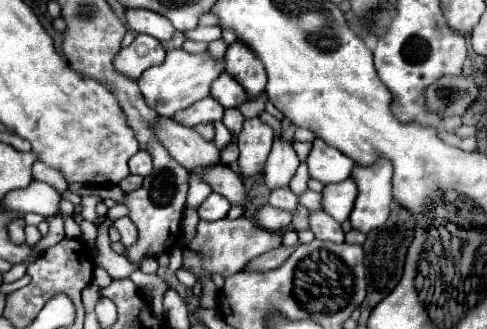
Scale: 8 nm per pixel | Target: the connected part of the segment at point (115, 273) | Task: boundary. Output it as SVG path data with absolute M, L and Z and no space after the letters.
M112 220L103 221L99 225L99 235L97 235L97 255L99 257L99 265L113 277L113 279L125 279L129 277L133 271L135 271L135 265L131 265L129 261L125 261L123 255L115 253L111 249L111 239L109 239L109 226L112 224Z

